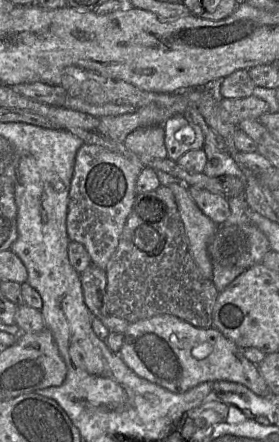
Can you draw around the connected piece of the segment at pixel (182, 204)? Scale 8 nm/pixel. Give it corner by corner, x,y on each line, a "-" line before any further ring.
177,183
168,185
172,191
187,236
189,252
206,279
213,277
213,264
207,252
210,239
218,229
218,224
206,216
192,199
188,187

